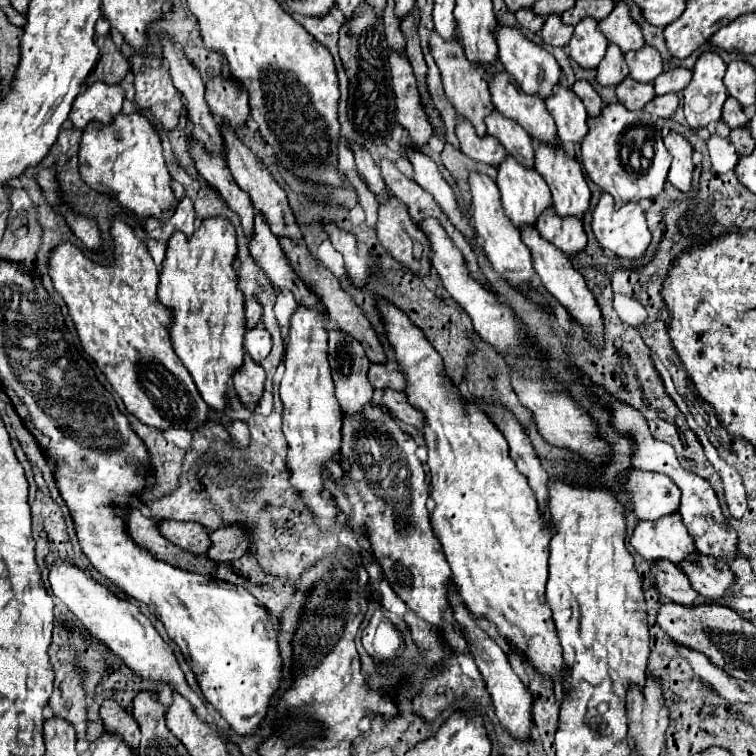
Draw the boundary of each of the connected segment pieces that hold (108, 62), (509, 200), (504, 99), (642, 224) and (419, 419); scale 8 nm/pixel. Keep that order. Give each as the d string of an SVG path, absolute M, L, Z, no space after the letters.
M96 35L96 43L100 47L100 59L98 59L96 67L90 71L86 85L90 85L92 81L98 81L98 79L104 79L106 83L112 83L112 85L120 83L130 73L130 63L122 55L122 51L114 45L110 35L104 35L104 37Z
M512 155L496 167L496 185L500 189L500 199L510 221L520 225L534 225L538 215L552 203L548 185L534 171L518 163Z
M502 71L490 79L490 95L494 107L504 115L520 123L532 139L548 139L556 143L556 125L548 115L544 101L538 95L524 93L512 77Z
M600 191L600 199L598 199L598 203L592 211L592 231L598 239L598 243L602 245L602 249L608 249L612 255L618 255L618 257L624 257L624 259L640 257L646 251L646 247L650 245L650 239L652 239L640 203L628 201L624 205L616 207L614 197L608 195L606 191Z
M384 389L384 397L382 397L380 405L384 409L392 411L400 421L404 421L406 425L412 425L416 429L420 429L424 425L424 421L426 421L426 415L420 409L412 407L408 403L406 395L400 393L400 391L388 391L388 389Z

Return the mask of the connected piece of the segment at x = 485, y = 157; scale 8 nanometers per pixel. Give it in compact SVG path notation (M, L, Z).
M456 115L456 137L460 141L460 151L480 163L488 163L496 167L500 159L504 159L506 155L506 149L500 145L500 141L496 141L496 137L476 135L472 123L466 121L462 115Z

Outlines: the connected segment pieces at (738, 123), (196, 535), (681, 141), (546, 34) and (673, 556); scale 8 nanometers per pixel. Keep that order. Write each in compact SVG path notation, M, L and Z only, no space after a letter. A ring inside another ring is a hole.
M728 97L726 103L724 103L724 109L722 109L722 121L724 121L730 129L748 125L748 117L744 115L742 105L740 105L734 97Z
M162 521L160 533L168 537L174 545L192 551L192 553L206 553L212 545L210 535L200 523L180 523L180 521Z
M670 131L664 137L664 145L668 153L672 155L672 165L668 171L668 181L680 189L680 191L690 191L692 189L692 145L682 137L680 133Z
M548 15L544 27L542 27L542 39L544 43L548 45L554 45L554 47L566 47L570 37L574 33L574 27L572 25L564 25L560 15Z
M678 513L656 521L640 521L632 533L632 547L646 561L670 561L680 565L682 561L696 561L694 539L684 527Z

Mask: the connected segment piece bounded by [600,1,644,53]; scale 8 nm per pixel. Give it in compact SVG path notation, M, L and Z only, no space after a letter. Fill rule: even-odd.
M618 1L608 19L600 21L600 29L610 43L616 43L622 49L622 53L638 51L640 47L644 47L642 29L630 17L630 7L624 1Z

